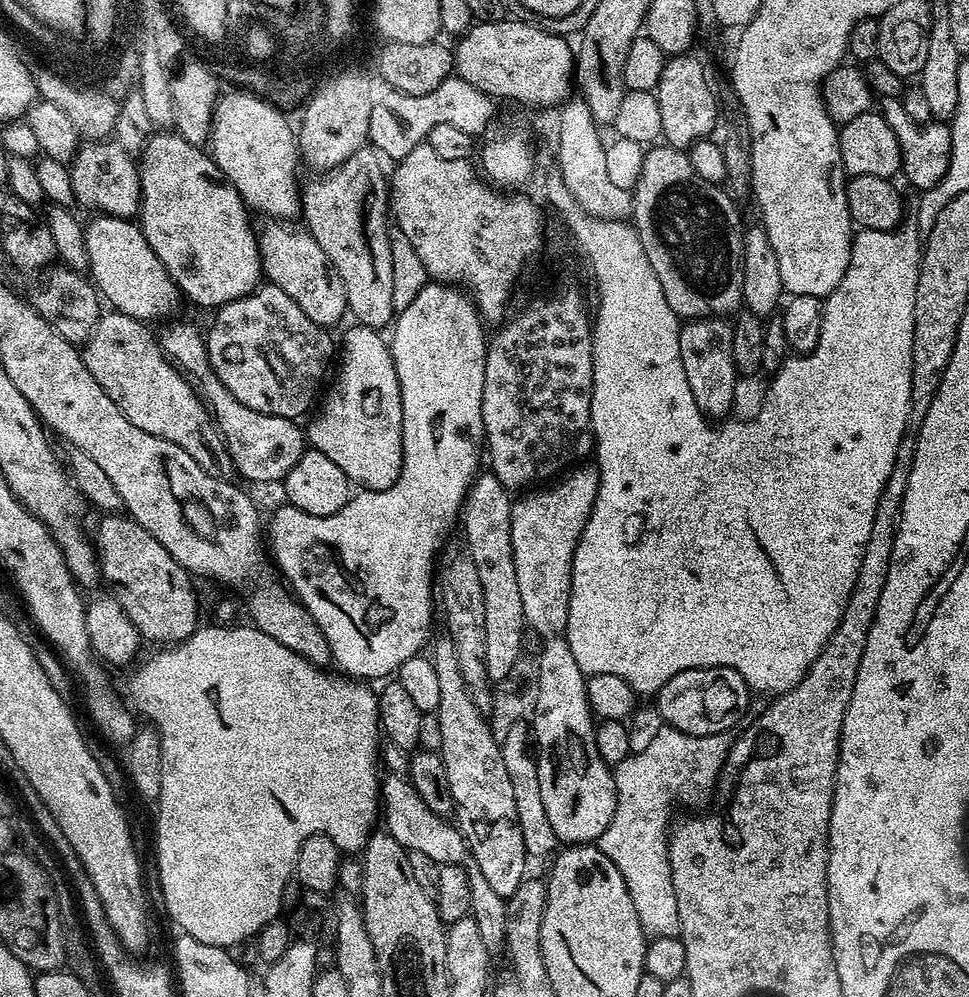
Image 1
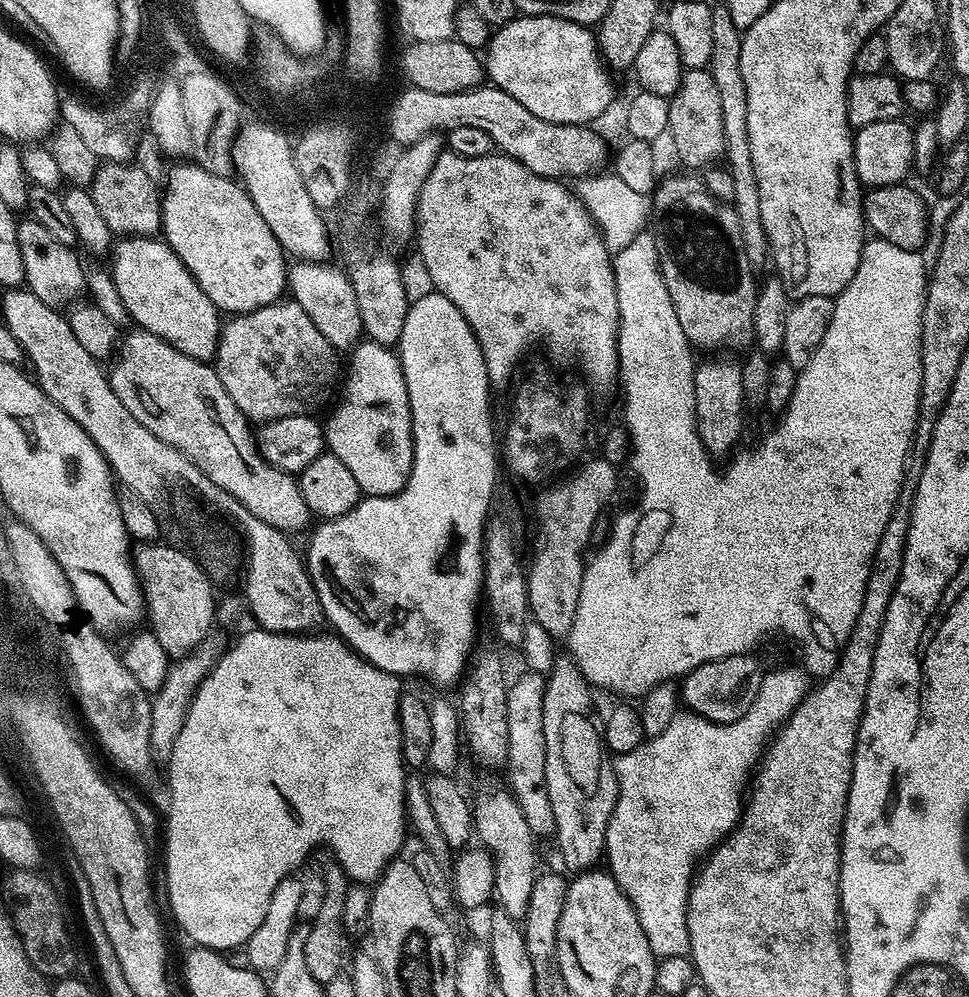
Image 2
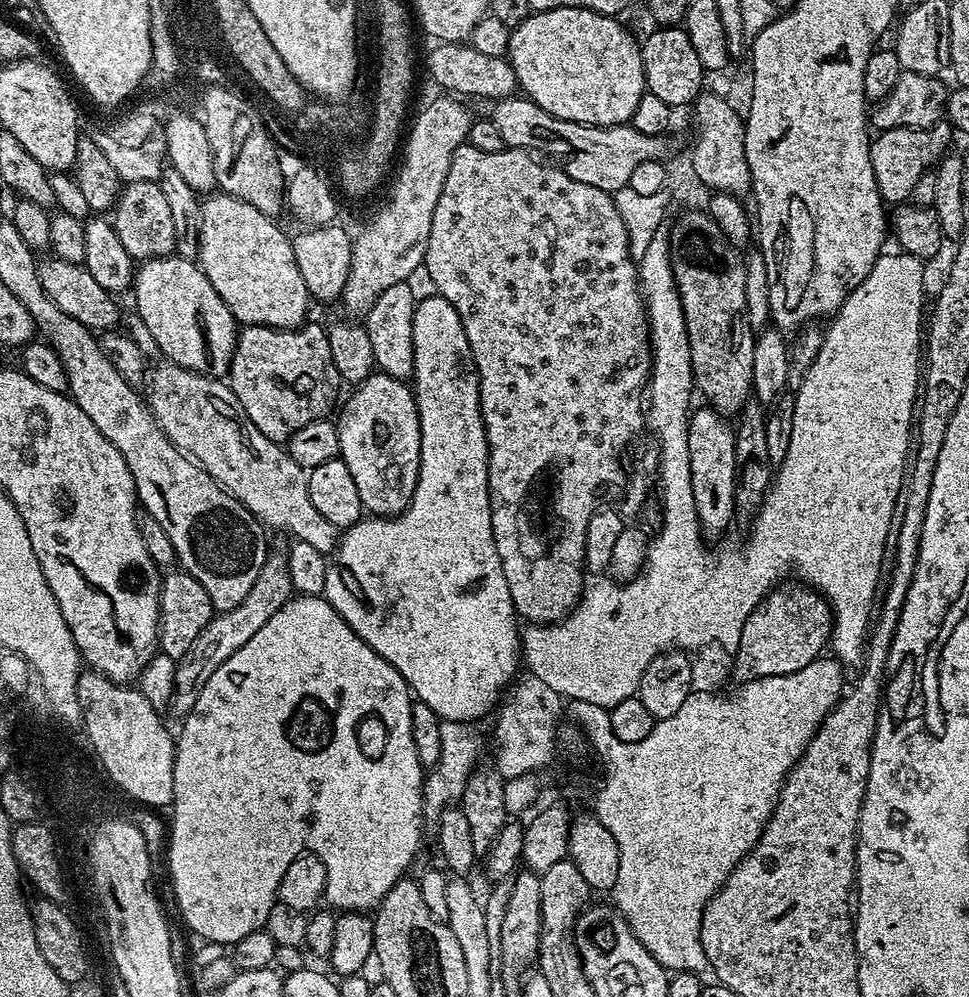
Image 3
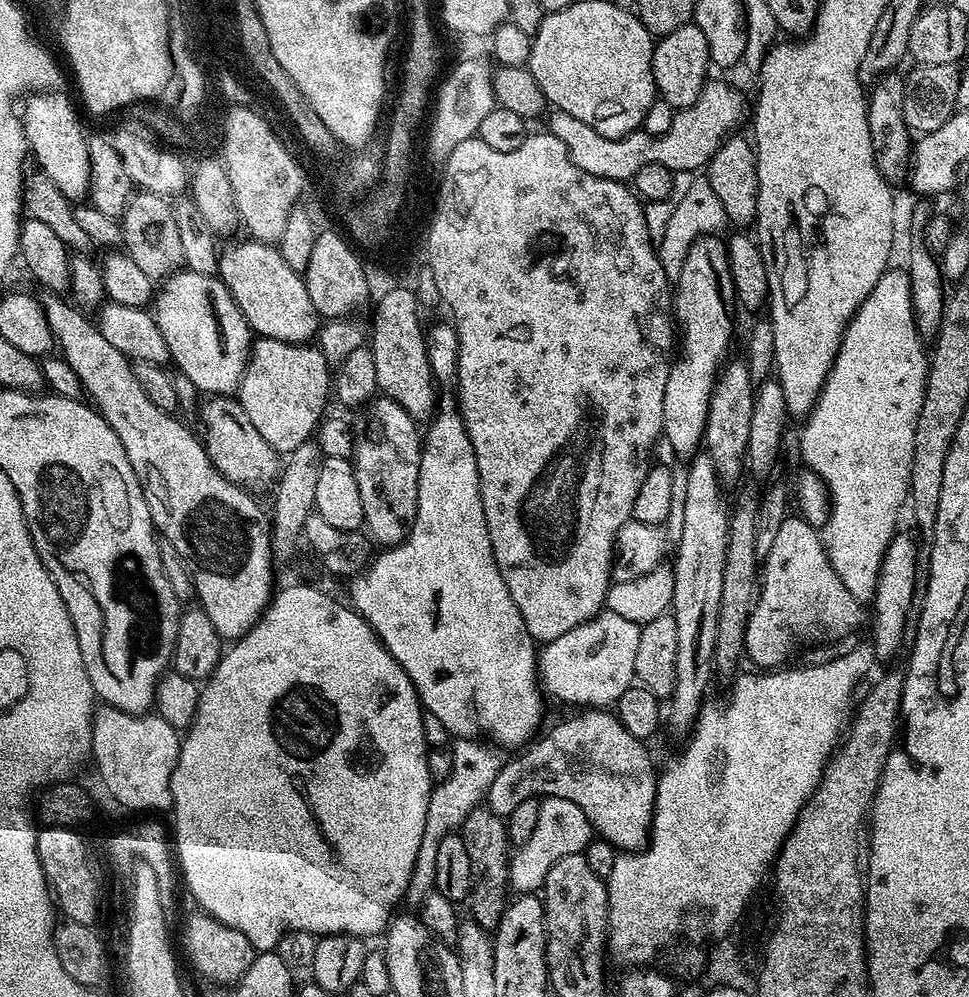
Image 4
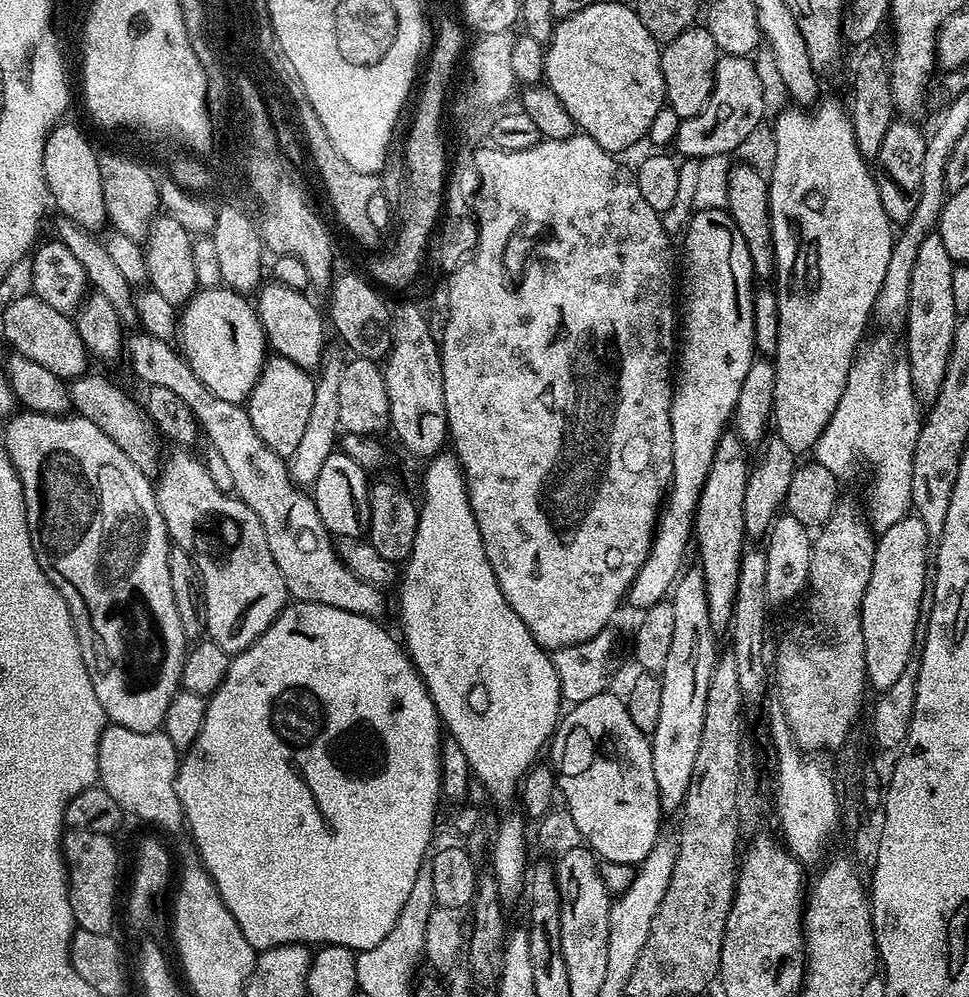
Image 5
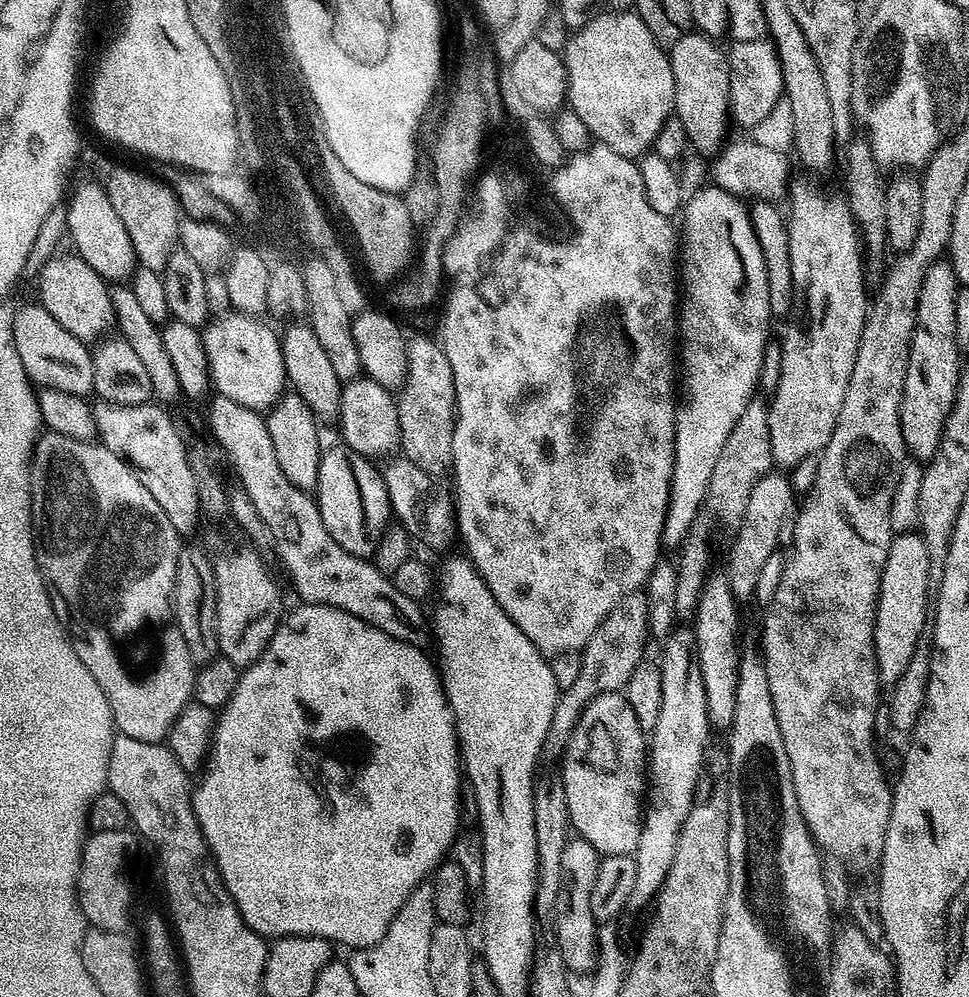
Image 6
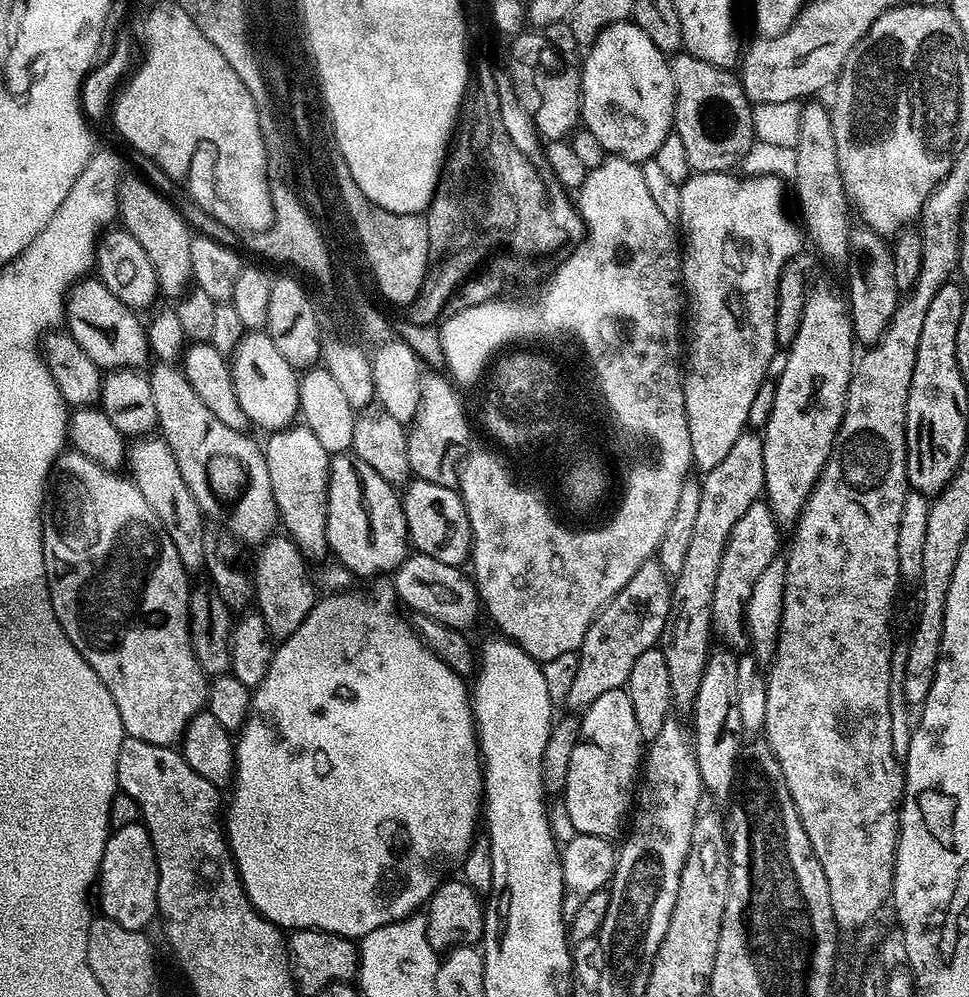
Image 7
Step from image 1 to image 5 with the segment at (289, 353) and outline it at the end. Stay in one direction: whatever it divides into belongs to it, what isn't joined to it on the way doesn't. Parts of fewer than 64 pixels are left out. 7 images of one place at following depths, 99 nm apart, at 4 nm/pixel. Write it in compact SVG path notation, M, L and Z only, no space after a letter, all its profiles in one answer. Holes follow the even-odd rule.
M275 354L265 359L264 369L247 398L246 407L250 422L254 422L254 430L258 430L258 438L262 438L262 442L266 442L274 454L287 458L298 450L298 442L306 430L306 421L310 419L315 389L316 381L309 369L290 362L290 358Z

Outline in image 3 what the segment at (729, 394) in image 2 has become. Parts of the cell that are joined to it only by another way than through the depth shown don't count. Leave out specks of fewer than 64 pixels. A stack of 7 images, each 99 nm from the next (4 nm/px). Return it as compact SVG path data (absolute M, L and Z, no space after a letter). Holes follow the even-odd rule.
M703 406L688 417L688 445L690 446L690 490L694 490L694 506L696 516L700 520L701 533L712 536L719 534L723 528L728 528L736 516L735 510L735 427L729 417L721 416L710 406Z

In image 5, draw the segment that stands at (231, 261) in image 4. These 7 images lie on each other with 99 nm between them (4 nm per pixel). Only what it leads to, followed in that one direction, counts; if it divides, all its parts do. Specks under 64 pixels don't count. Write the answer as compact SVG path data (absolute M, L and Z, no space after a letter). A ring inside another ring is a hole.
M265 283L259 289L254 300L256 316L260 319L267 347L275 355L290 358L290 362L294 362L298 366L309 370L319 369L320 362L324 359L324 349L326 347L326 341L324 341L326 320L321 309L319 312L303 296L305 293L301 289L292 288L283 283L269 283Z

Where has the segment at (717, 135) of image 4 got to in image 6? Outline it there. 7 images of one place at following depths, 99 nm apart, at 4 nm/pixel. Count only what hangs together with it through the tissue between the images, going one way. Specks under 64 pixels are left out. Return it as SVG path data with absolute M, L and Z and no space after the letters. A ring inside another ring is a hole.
M771 39L754 42L735 42L727 49L728 73L730 74L730 120L744 130L751 130L774 110L774 106L784 96L782 66L776 57L776 48Z

